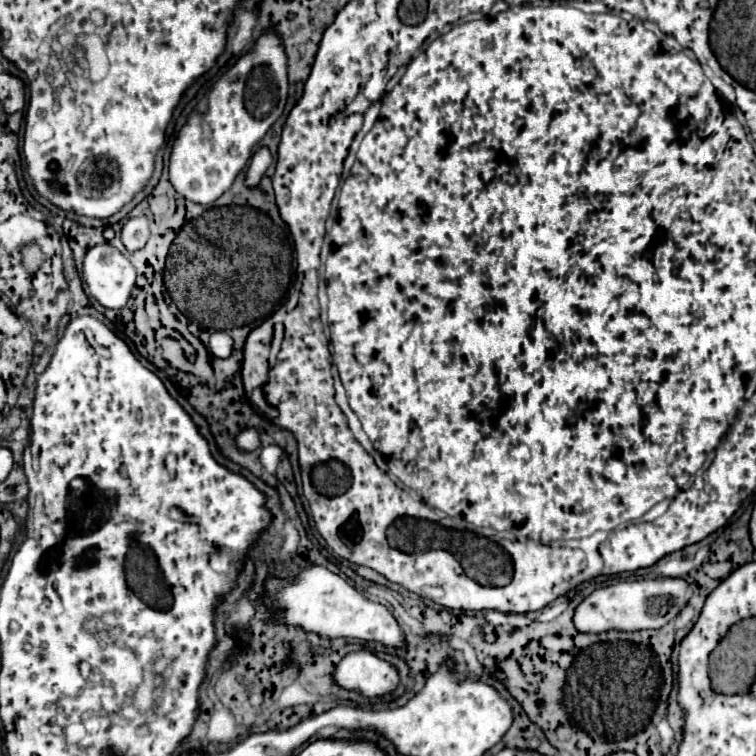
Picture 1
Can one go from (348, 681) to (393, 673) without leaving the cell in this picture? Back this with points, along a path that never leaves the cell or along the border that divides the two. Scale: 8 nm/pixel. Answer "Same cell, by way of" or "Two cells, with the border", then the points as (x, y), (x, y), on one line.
Same cell, by way of (375, 667)

